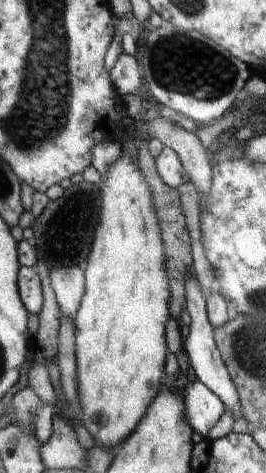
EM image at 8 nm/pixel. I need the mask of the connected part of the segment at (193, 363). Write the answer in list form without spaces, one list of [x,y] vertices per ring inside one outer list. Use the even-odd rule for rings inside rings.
[[[195,272],[186,278],[184,282],[186,288],[186,307],[190,315],[190,326],[188,336],[183,341],[184,351],[189,358],[189,364],[193,378],[205,384],[224,403],[225,410],[231,410],[234,420],[242,418],[242,408],[240,408],[240,398],[236,392],[236,386],[232,382],[220,351],[216,346],[213,336],[213,326],[207,315],[207,306],[203,295],[204,289],[201,287]]]

